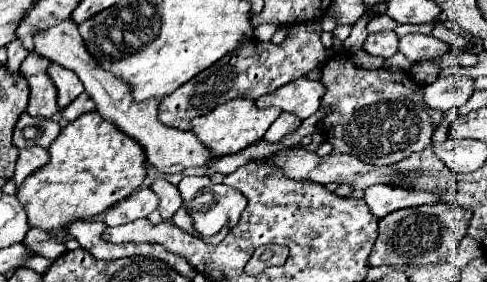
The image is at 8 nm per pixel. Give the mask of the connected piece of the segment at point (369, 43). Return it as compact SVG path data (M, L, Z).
M378 31L370 33L368 39L364 41L362 49L370 55L378 55L382 59L392 57L398 51L398 37L394 31Z

